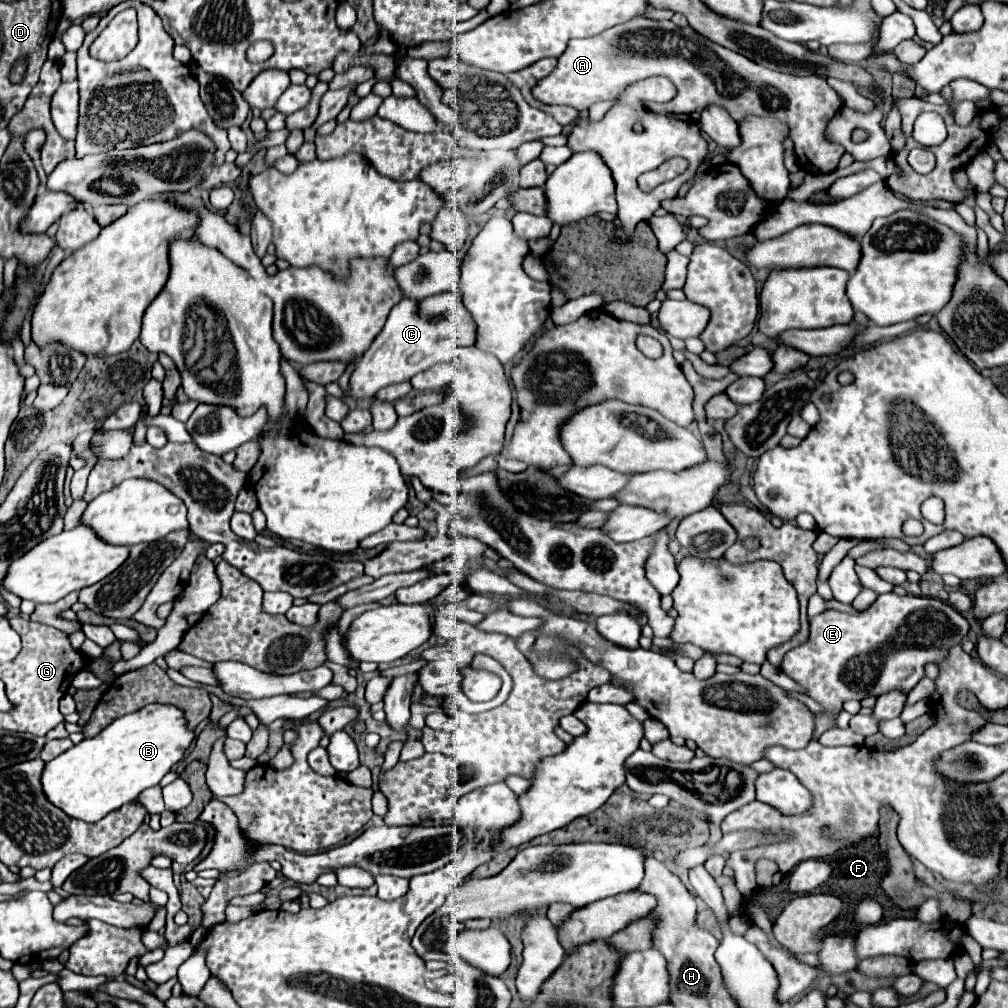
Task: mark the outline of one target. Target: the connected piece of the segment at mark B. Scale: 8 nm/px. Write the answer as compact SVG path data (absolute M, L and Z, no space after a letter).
M150 704L114 720L98 736L84 738L48 762L42 774L42 786L48 800L68 816L98 822L108 812L136 800L142 790L160 784L172 766L184 758L184 752L194 740L196 732L188 728L184 710L172 704Z

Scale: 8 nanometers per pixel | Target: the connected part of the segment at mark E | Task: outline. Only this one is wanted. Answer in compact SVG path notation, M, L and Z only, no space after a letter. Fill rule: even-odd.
M894 592L880 594L864 612L844 614L826 610L810 618L808 642L790 650L780 670L800 682L808 690L808 696L826 708L826 714L816 714L814 740L818 740L822 732L834 726L836 712L842 708L844 700L880 696L896 688L910 692L924 678L924 666L942 662L952 646L962 644L968 628L968 620L960 612L936 598L898 596ZM854 656L856 680L848 676L848 666Z

